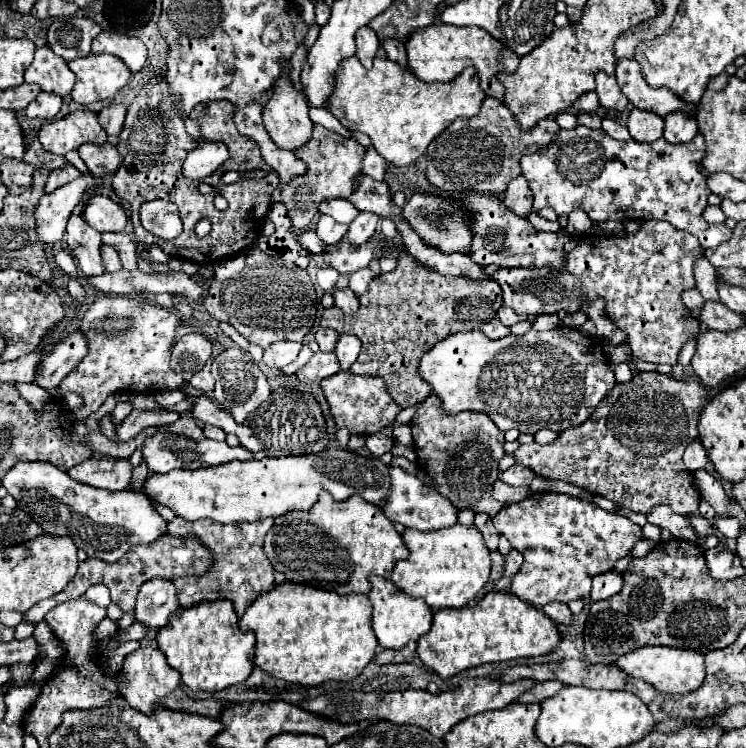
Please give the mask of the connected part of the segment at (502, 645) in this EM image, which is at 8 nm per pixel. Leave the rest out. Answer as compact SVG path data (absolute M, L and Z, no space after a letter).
M487 592L477 606L443 608L435 612L429 634L417 640L417 656L437 676L451 678L471 666L513 658L531 658L553 652L561 634L557 624L535 606L511 592Z

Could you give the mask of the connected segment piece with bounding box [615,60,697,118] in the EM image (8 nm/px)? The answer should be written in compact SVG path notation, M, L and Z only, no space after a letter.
M621 60L617 64L615 78L619 82L619 88L623 90L623 94L629 98L629 102L633 106L651 110L661 118L665 118L667 114L677 112L677 110L681 110L689 116L695 116L695 112L697 112L697 104L685 102L683 98L679 98L677 94L673 94L667 88L649 86L645 80L645 74L641 72L641 68L635 60Z

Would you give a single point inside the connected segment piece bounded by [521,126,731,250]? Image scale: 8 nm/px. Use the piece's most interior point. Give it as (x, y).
(583, 168)

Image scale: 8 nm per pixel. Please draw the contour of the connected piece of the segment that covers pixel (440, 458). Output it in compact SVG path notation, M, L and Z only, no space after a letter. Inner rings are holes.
M431 394L419 404L415 416L411 418L411 430L413 430L413 440L415 440L417 462L435 480L439 494L449 498L449 502L455 508L471 508L473 512L485 512L489 516L495 516L501 510L501 504L491 498L489 490L499 476L497 464L505 456L505 450L503 450L505 440L503 440L503 432L493 424L493 420L489 416L485 416L481 412L461 412L455 416L445 414L441 410L441 404L437 402L437 398Z

